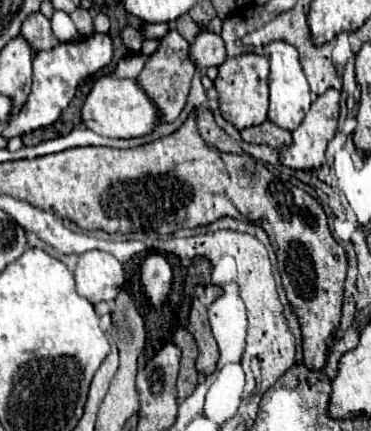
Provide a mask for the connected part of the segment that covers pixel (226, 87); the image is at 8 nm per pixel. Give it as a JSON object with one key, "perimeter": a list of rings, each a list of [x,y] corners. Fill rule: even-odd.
{"perimeter":[[[246,53],[240,57],[228,57],[220,65],[220,73],[214,81],[218,89],[218,103],[220,103],[220,113],[222,117],[232,123],[238,131],[244,127],[254,127],[260,125],[268,119],[268,59]]]}

